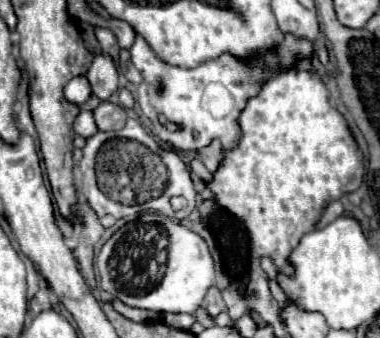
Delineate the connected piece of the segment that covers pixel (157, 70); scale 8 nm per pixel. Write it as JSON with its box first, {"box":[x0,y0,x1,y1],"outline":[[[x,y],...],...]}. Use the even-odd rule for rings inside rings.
{"box":[129,34,281,152],"outline":[[[139,34],[129,52],[135,68],[143,76],[143,82],[139,84],[139,90],[137,90],[137,98],[143,114],[153,122],[155,136],[159,136],[163,142],[169,142],[183,152],[197,152],[209,146],[215,138],[223,140],[225,150],[237,148],[241,140],[241,128],[237,120],[245,110],[247,100],[261,92],[261,86],[265,84],[265,80],[273,72],[277,72],[281,64],[277,50],[263,50],[251,56],[251,60],[237,60],[235,56],[221,54],[217,60],[207,60],[197,68],[179,68],[163,62],[149,48],[145,38]],[[157,82],[165,84],[163,92],[157,92]],[[157,114],[163,114],[169,120],[183,124],[183,130],[179,132],[165,130],[159,124]]]}

